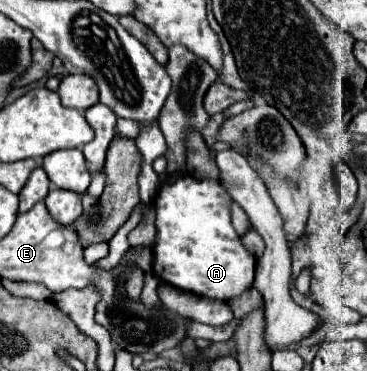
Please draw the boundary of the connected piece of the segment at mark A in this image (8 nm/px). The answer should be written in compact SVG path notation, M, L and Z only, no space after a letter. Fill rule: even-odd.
M183 174L173 182L165 182L165 186L159 188L159 194L153 200L157 214L157 234L153 242L153 274L179 290L223 302L237 298L245 290L249 290L255 278L255 256L243 246L239 234L231 224L231 204L233 200L217 180L191 178L189 174Z

